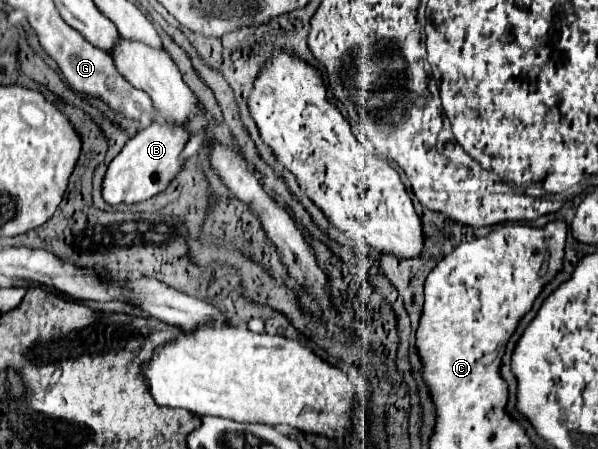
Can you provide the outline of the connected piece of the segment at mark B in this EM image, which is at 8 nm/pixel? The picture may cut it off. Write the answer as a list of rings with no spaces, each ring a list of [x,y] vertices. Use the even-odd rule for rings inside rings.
[[[152,122],[148,128],[132,136],[126,146],[120,150],[120,154],[110,162],[104,182],[102,182],[102,198],[110,206],[118,204],[134,204],[148,200],[162,192],[170,180],[180,172],[182,160],[180,152],[188,140],[188,132],[180,126],[166,124],[166,122]]]

